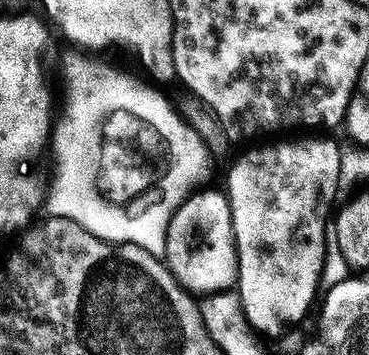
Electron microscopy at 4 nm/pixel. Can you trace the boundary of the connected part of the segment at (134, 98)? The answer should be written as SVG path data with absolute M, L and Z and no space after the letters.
M74 53L66 61L66 73L70 76L70 98L66 101L66 115L62 122L57 122L56 132L53 134L53 144L58 144L58 182L54 185L54 190L48 193L49 216L63 217L66 213L74 213L71 219L80 223L88 231L92 231L98 237L103 237L106 241L113 241L120 245L135 245L144 247L152 256L159 259L166 255L166 236L170 221L183 205L186 198L190 196L195 187L201 186L206 176L210 173L210 153L208 145L203 141L193 126L185 116L177 113L170 105L165 105L160 98L154 97L154 89L150 85L128 74L118 68L90 59L80 53Z

